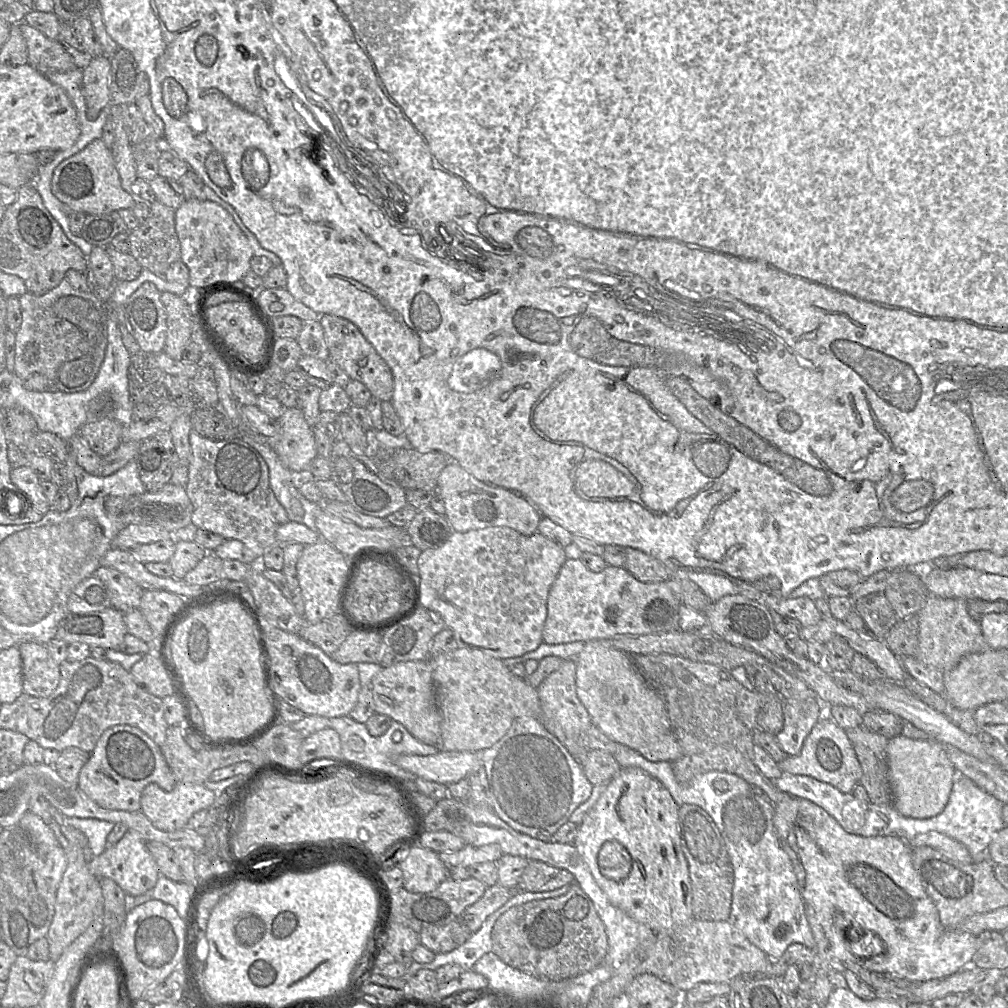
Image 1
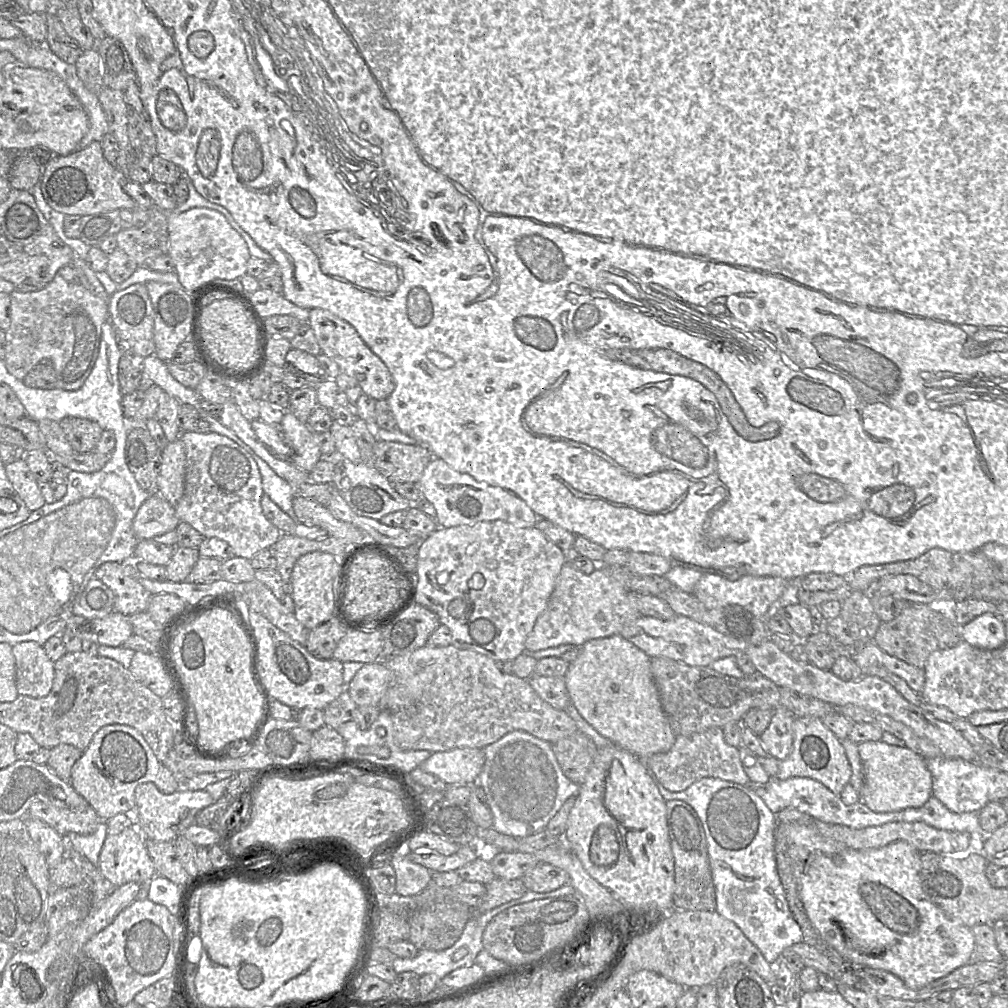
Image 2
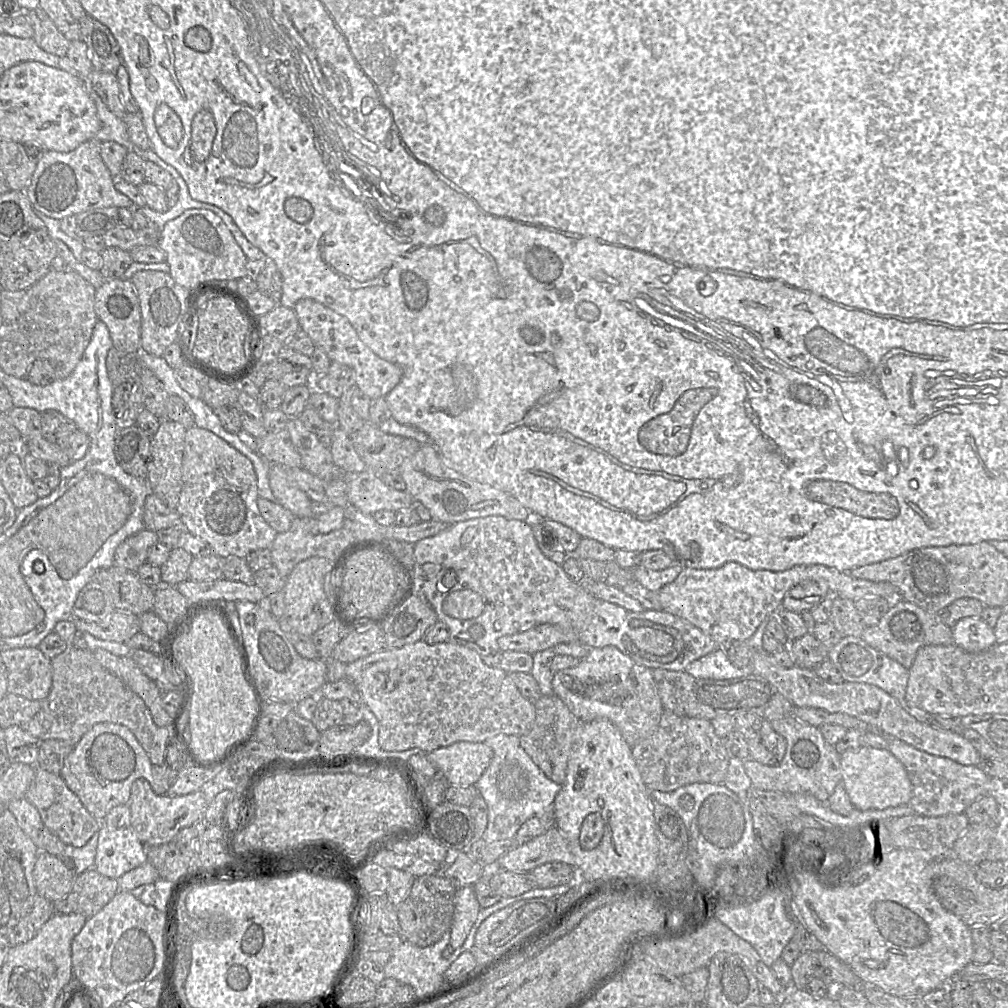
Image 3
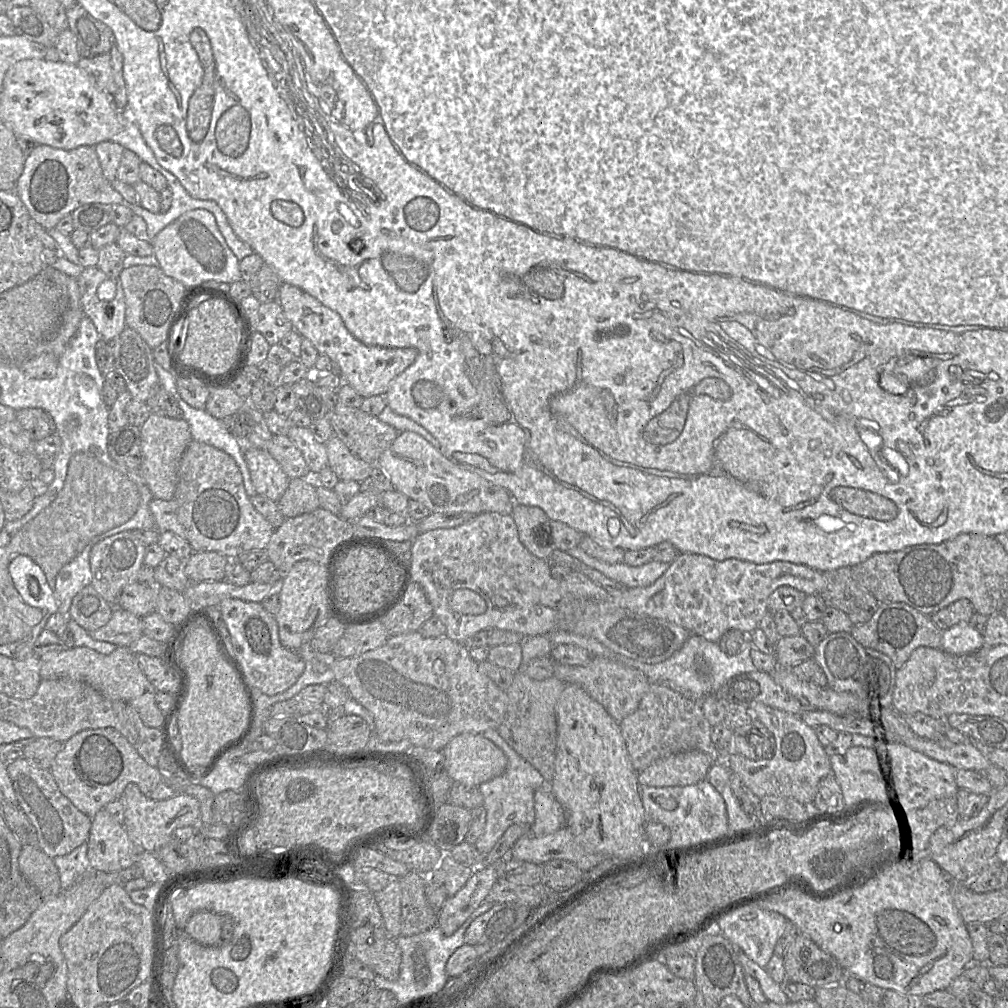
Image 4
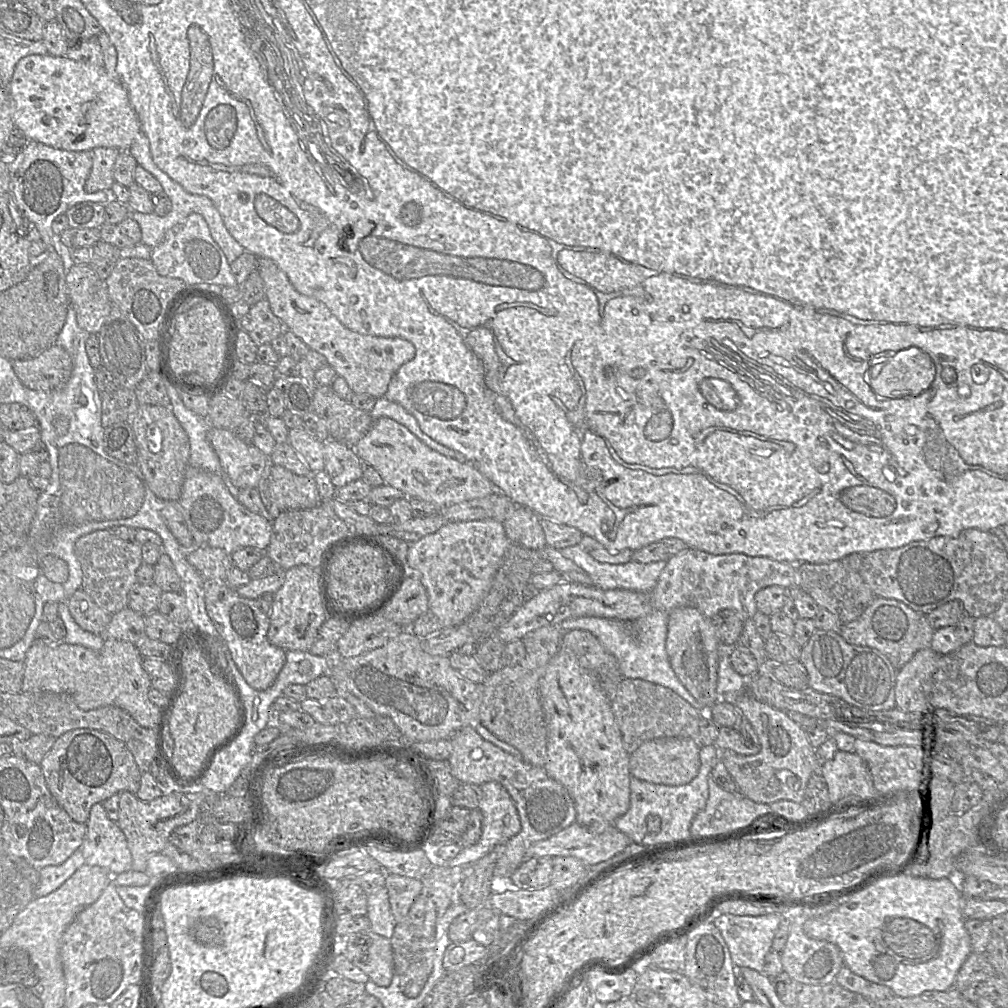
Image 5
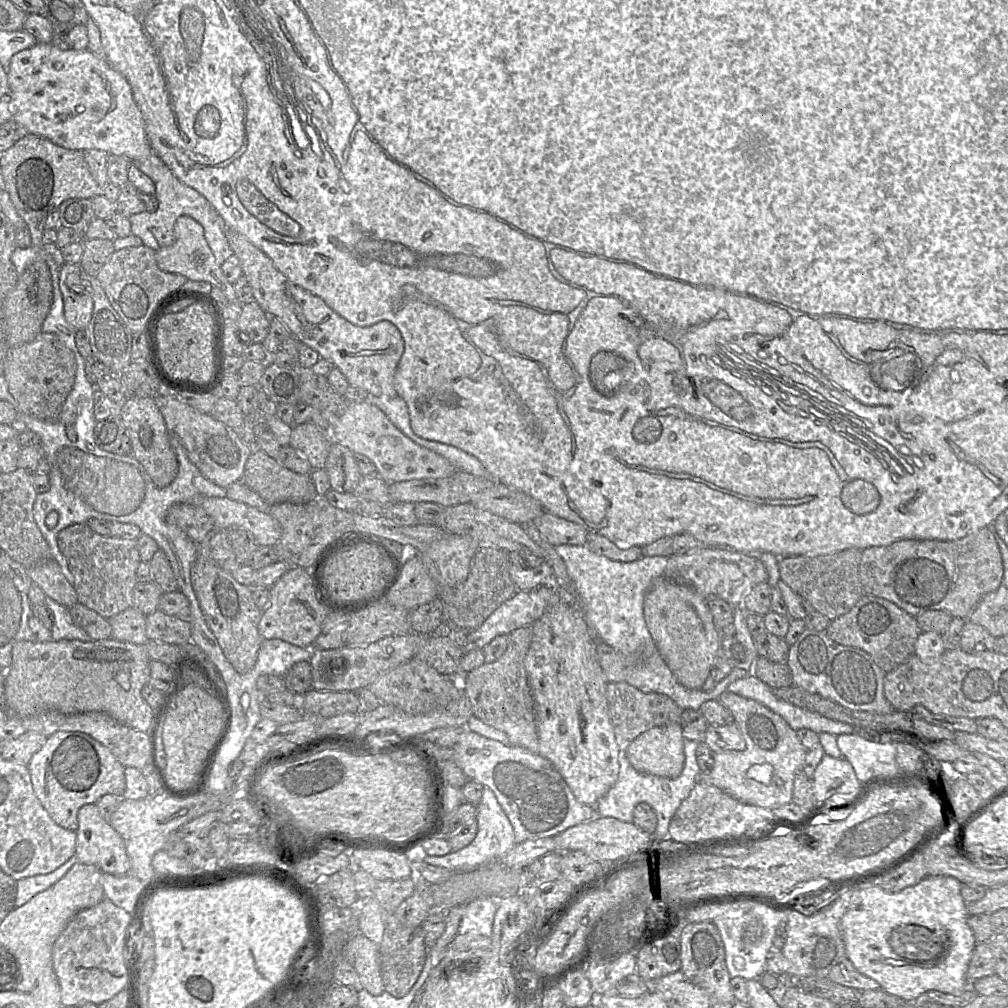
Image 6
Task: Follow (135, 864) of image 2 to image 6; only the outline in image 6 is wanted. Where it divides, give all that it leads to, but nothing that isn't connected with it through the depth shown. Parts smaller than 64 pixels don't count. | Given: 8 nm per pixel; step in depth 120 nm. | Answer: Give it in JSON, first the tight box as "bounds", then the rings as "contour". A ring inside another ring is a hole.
{"bounds":[75,803,131,875],"contour":[[[95,803],[83,805],[78,810],[77,820],[75,855],[78,857],[78,862],[95,865],[102,872],[114,875],[124,875],[131,872],[131,861],[126,852],[124,840],[111,824],[101,816]]]}

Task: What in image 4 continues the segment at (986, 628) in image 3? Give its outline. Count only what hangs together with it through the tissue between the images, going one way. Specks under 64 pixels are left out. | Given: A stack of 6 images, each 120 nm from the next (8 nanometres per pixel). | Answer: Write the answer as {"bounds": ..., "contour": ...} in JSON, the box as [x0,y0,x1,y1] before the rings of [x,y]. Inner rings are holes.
{"bounds":[941,622,983,654],"contour":[[[960,622],[943,631],[941,649],[950,654],[969,654],[983,646],[983,635],[970,626],[968,622]]]}

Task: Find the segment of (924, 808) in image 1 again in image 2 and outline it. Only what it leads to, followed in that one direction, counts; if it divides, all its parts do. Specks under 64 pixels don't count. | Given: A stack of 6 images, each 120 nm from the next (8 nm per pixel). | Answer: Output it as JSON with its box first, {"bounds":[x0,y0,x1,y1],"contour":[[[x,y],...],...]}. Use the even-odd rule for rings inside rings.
{"bounds":[858,741,932,813],"contour":[[[883,741],[858,744],[863,767],[863,787],[860,801],[877,813],[897,812],[923,806],[932,796],[932,775],[925,758],[904,747],[893,746]]]}

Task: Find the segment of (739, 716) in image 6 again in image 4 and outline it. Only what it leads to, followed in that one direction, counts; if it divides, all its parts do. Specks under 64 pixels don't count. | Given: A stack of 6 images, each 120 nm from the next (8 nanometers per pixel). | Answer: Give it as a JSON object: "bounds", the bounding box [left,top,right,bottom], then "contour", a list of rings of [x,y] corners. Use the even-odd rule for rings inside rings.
{"bounds":[727,703,831,808],"contour":[[[756,703],[748,710],[772,733],[775,739],[775,754],[771,759],[751,760],[734,753],[727,758],[728,767],[757,797],[792,798],[810,808],[821,779],[831,773],[830,757],[825,753],[814,728],[801,720],[800,716],[762,703]]]}

